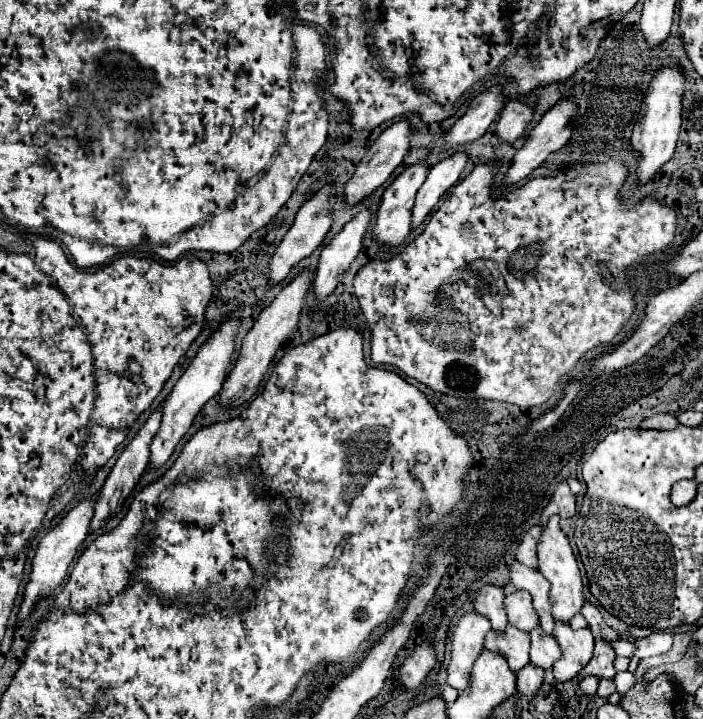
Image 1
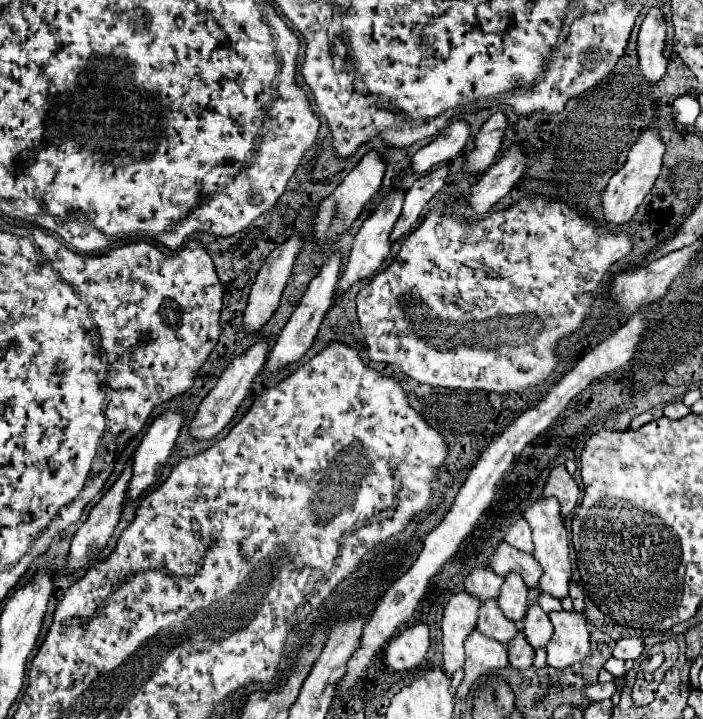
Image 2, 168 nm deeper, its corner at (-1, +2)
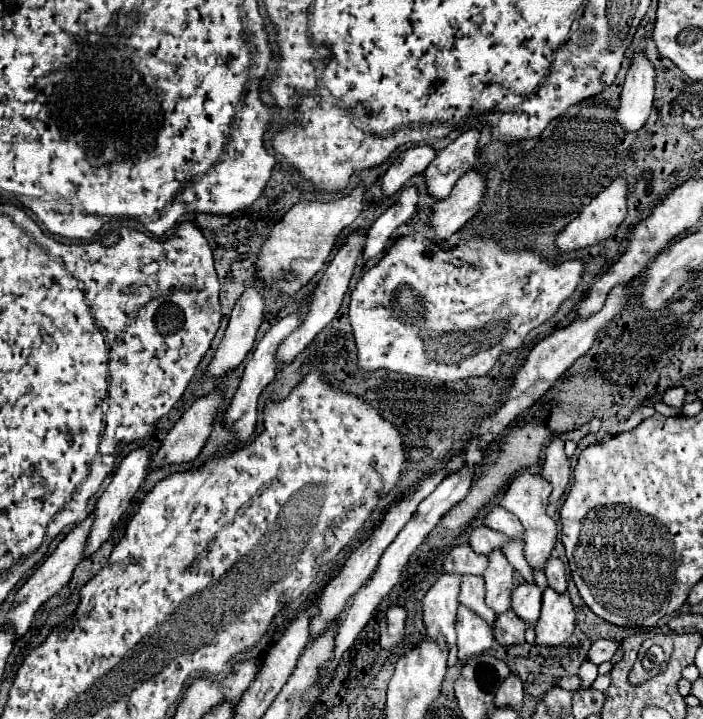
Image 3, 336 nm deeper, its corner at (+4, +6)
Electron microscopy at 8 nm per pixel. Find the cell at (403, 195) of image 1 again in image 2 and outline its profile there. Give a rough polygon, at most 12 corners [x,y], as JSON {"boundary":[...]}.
{"boundary":[[394,190],[354,236],[336,290],[374,274],[392,248],[404,190]]}

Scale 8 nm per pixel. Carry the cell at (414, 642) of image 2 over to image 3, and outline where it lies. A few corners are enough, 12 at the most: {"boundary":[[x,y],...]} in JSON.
{"boundary":[[401,606],[387,608],[379,622],[379,644],[397,648],[405,636]]}

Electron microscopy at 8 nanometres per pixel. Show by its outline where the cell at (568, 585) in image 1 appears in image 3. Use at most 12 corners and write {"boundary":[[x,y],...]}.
{"boundary":[[521,474],[501,506],[523,524],[525,558],[543,570],[557,524],[547,516],[551,484]]}

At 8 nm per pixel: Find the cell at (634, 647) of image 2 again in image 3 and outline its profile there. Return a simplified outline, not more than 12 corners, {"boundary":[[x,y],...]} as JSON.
{"boundary":[[597,640],[587,652],[595,666],[613,658],[619,642]]}

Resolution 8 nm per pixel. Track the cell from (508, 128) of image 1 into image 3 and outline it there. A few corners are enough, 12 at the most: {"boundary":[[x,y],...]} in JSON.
{"boundary":[[477,130],[463,132],[423,172],[429,196],[447,198],[475,162]]}

